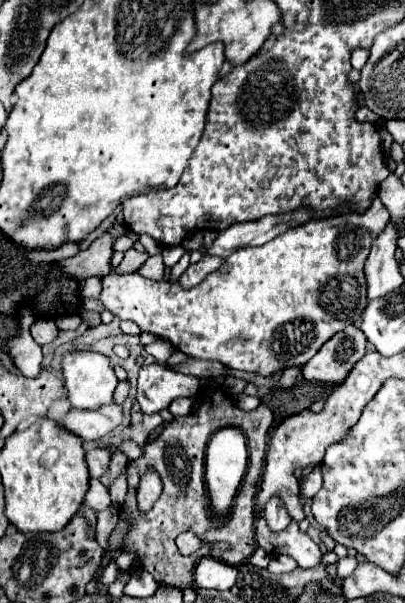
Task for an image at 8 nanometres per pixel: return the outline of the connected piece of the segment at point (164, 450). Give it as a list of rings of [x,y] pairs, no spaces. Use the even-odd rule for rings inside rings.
[[[211,387],[211,389],[205,389],[203,395],[199,397],[199,405],[197,409],[191,413],[191,415],[185,415],[185,417],[173,417],[165,429],[161,431],[161,435],[147,443],[145,445],[145,455],[141,455],[139,459],[133,459],[127,463],[127,483],[129,483],[129,491],[127,491],[127,497],[125,497],[125,503],[123,503],[123,509],[127,509],[127,515],[129,515],[129,523],[131,523],[131,529],[129,533],[125,535],[125,545],[123,549],[125,551],[133,551],[141,557],[141,565],[145,571],[149,571],[157,583],[161,585],[173,585],[173,587],[191,587],[193,585],[193,567],[197,565],[199,559],[203,557],[215,557],[219,561],[227,561],[229,565],[239,565],[241,561],[245,561],[253,551],[255,551],[255,531],[253,531],[253,521],[255,521],[255,493],[257,493],[257,483],[259,483],[259,477],[261,477],[261,471],[263,471],[263,457],[265,457],[265,451],[267,451],[267,435],[269,435],[269,427],[273,423],[273,411],[265,405],[259,405],[255,411],[241,411],[235,401],[225,395],[219,387]],[[223,427],[239,427],[247,439],[247,449],[249,449],[249,465],[247,465],[247,477],[243,477],[243,485],[239,489],[239,499],[233,501],[233,507],[231,507],[231,513],[225,517],[225,519],[219,519],[213,511],[211,511],[211,503],[209,503],[209,495],[207,495],[207,489],[205,489],[205,449],[207,449],[207,443],[211,439],[211,435]],[[147,469],[155,469],[163,481],[163,493],[161,497],[155,501],[155,505],[147,511],[147,513],[141,513],[137,509],[137,487],[139,487],[139,481],[141,477],[147,473]],[[183,531],[193,531],[195,535],[199,535],[201,539],[209,541],[209,543],[219,543],[219,541],[227,541],[231,545],[231,549],[225,549],[225,551],[213,551],[211,547],[203,547],[199,549],[197,555],[189,555],[189,557],[183,557],[183,555],[177,555],[177,545],[175,545],[175,537]]]

